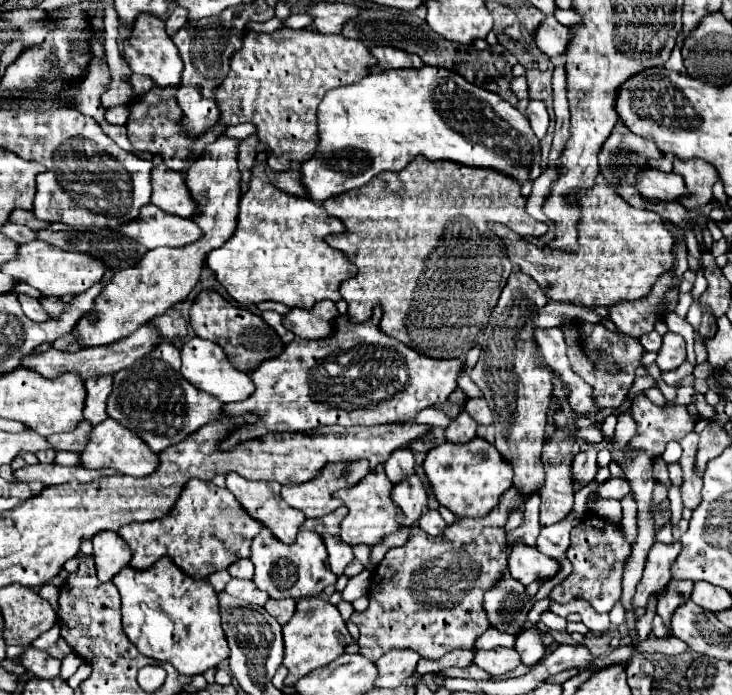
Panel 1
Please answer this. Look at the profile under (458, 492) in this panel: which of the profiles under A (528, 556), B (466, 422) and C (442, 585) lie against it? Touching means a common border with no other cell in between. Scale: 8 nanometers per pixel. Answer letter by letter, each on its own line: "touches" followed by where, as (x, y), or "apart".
A: apart
B: touches (460, 443)
C: touches (489, 512)

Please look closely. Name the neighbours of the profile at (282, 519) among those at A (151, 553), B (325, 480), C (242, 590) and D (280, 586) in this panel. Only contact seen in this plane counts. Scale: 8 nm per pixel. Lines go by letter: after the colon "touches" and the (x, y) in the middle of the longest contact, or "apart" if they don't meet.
A: touches (242, 509)
B: touches (292, 507)
C: apart
D: touches (282, 541)

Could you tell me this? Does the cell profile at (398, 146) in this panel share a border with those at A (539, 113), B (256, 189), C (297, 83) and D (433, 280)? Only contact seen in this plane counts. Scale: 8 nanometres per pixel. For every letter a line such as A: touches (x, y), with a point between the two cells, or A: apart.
A: touches (531, 128)
B: touches (315, 201)
C: touches (317, 112)
D: touches (376, 176)

